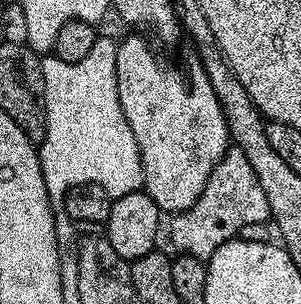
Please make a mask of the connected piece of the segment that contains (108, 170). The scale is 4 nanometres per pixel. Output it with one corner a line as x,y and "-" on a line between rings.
49,96
45,100
47,127
41,145
38,147
39,163
45,176
45,188
49,192
52,203
64,201
64,195
74,186
99,185
114,200
134,190
143,190
143,161
137,140
133,136
133,128
129,128
129,120
125,120
125,112
121,112
119,96
101,96
93,102
71,104
59,100
57,96

